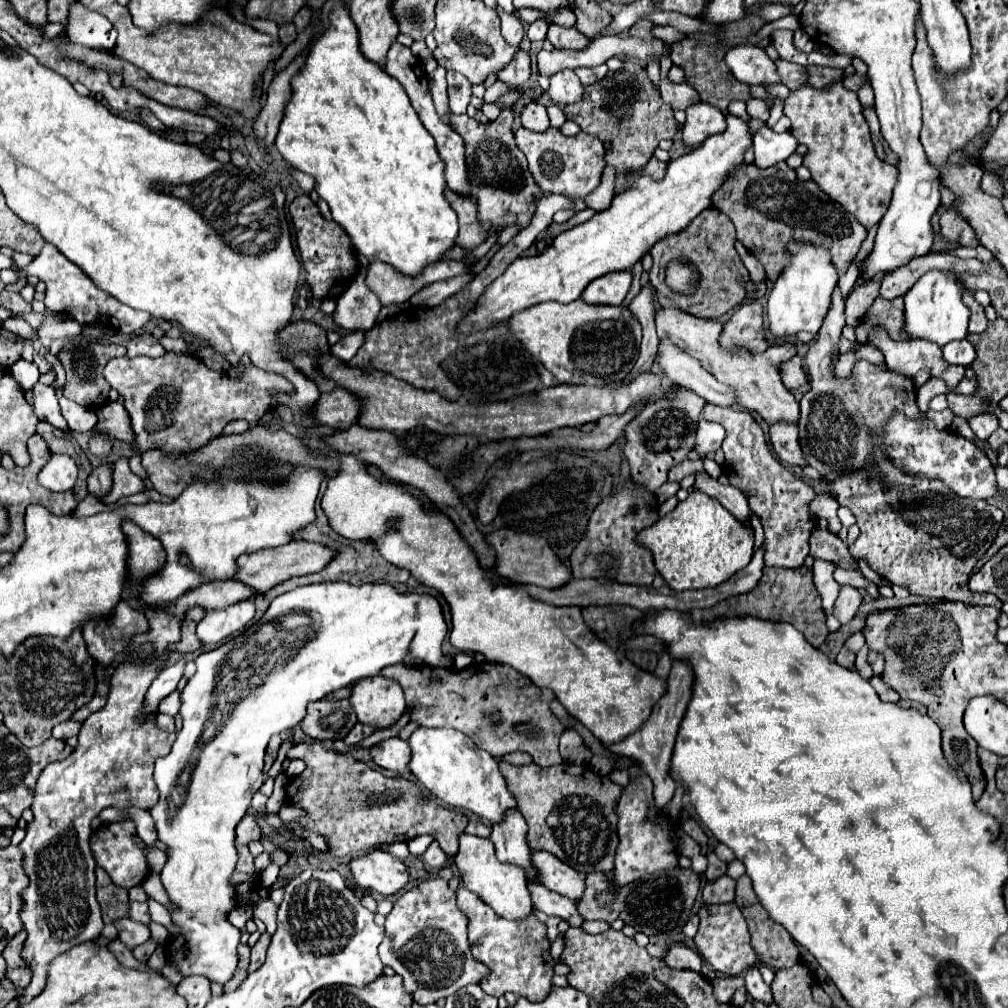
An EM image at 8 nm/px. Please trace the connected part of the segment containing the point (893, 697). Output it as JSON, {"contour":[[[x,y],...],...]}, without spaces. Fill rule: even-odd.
{"contour":[[[872,676],[872,688],[878,692],[880,700],[884,700],[884,702],[894,702],[894,704],[896,704],[896,702],[900,700],[898,694],[880,680],[880,676]]]}

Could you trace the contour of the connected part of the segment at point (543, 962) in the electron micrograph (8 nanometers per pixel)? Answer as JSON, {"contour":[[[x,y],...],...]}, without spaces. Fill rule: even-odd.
{"contour":[[[458,888],[456,892],[458,908],[468,916],[468,940],[476,960],[488,964],[490,976],[480,980],[480,988],[490,996],[502,996],[504,992],[514,992],[528,1000],[542,1000],[552,988],[552,974],[556,960],[550,958],[550,942],[546,938],[546,924],[538,918],[526,916],[524,920],[508,922],[494,914],[474,892]]]}

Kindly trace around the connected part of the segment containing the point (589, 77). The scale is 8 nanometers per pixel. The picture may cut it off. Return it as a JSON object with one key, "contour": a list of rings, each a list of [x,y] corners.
{"contour":[[[576,68],[574,72],[578,74],[582,86],[590,86],[590,84],[594,84],[598,80],[598,68],[592,68],[592,70],[590,68]]]}

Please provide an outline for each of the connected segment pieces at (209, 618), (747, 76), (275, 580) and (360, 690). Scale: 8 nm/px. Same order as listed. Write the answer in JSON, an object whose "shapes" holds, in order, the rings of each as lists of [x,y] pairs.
{"shapes":[[[[244,600],[222,610],[206,610],[196,626],[196,636],[202,644],[220,644],[224,638],[246,628],[254,618],[254,602]]],[[[734,46],[726,52],[724,62],[736,80],[744,84],[774,84],[780,82],[774,62],[758,46]]],[[[294,540],[292,544],[284,544],[278,548],[264,548],[260,552],[254,554],[244,554],[238,560],[240,572],[238,572],[238,580],[252,586],[256,592],[264,594],[266,590],[270,590],[272,586],[294,578],[294,576],[306,576],[312,572],[320,572],[324,566],[330,564],[332,556],[336,556],[336,550],[332,548],[324,548],[322,544],[316,542],[306,542],[306,540]]],[[[372,676],[372,680],[358,680],[352,686],[350,704],[358,716],[358,722],[370,726],[390,726],[406,710],[402,686],[384,676]]]]}

